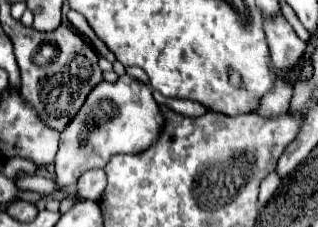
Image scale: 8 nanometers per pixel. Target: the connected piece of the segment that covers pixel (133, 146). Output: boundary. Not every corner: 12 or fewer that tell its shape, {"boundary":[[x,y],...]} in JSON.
{"boundary":[[102,80],[60,136],[58,186],[136,154],[162,114],[146,84]]}

